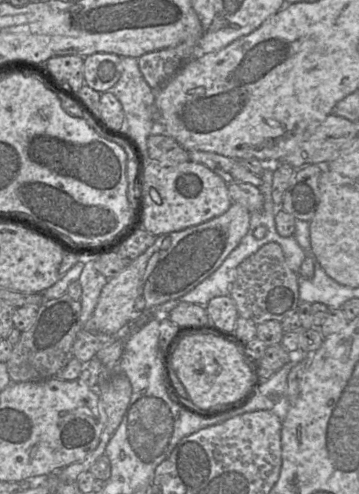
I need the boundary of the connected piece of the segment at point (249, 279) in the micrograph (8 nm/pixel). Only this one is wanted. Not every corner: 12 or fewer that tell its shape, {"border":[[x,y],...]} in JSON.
{"border":[[267,243],[238,266],[239,317],[281,321],[301,302],[298,274]]}

